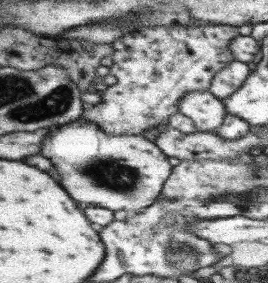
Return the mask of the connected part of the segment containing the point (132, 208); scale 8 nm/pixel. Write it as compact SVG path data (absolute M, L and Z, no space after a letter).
M82 116L49 130L46 137L42 139L40 154L56 166L58 174L62 176L62 188L66 188L66 192L78 202L80 208L90 208L94 205L114 212L126 210L130 213L138 213L155 203L173 169L162 149L155 142L146 139L144 135L107 134L96 122L84 119Z

